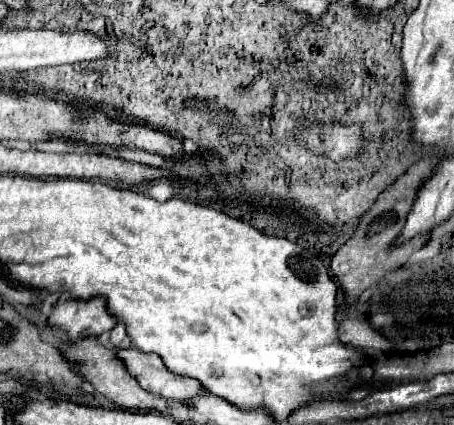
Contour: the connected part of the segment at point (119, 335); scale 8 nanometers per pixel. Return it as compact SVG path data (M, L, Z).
M118 323L118 325L110 331L110 345L112 345L114 349L126 349L126 347L130 347L130 339L128 339L126 329L124 329L122 323Z

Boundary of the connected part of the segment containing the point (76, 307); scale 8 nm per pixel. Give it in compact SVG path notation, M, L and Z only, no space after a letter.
M94 297L90 301L68 299L54 307L48 325L58 327L68 335L70 343L76 343L82 337L100 337L110 331L116 325L116 317L108 315L104 297Z

